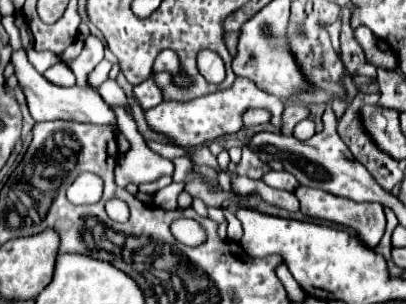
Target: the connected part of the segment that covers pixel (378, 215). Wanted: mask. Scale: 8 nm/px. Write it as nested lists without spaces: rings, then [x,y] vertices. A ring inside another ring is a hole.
[[[304,185],[296,187],[294,195],[300,201],[302,215],[312,217],[312,219],[320,219],[320,221],[330,221],[330,223],[352,229],[356,233],[356,237],[368,249],[374,249],[378,245],[378,241],[382,239],[382,235],[384,235],[386,217],[384,217],[382,205],[378,205],[378,203],[356,203],[356,201],[350,201],[350,199],[344,199],[344,197],[334,197],[334,195],[330,195],[330,193],[322,191],[322,189],[310,189],[310,187],[304,187]]]

